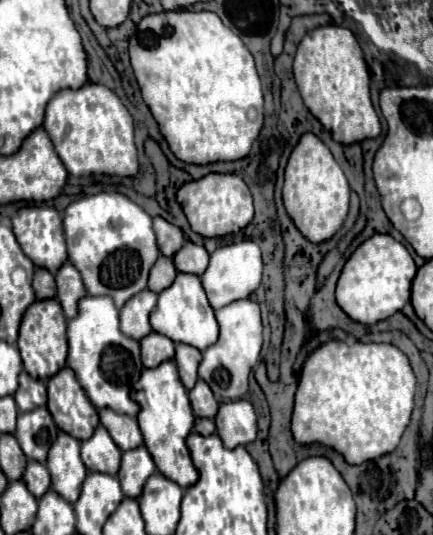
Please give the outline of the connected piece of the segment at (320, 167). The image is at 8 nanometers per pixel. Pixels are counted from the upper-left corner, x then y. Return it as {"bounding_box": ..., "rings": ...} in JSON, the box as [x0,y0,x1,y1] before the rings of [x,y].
{"bounding_box":[282,133,350,243],"rings":[[[314,133],[302,135],[296,149],[292,151],[286,165],[286,181],[282,195],[290,219],[310,243],[324,243],[332,239],[346,221],[350,209],[348,179],[340,165],[334,161],[330,149]]]}

